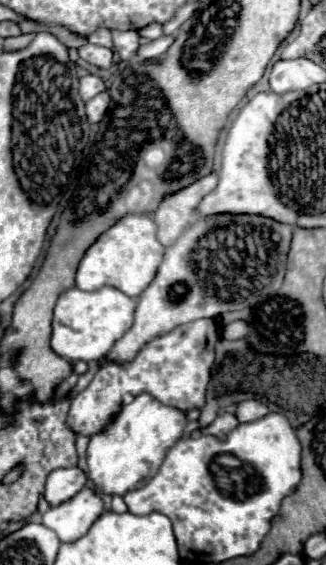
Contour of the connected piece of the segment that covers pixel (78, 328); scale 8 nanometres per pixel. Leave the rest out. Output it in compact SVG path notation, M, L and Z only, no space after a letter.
M72 287L58 297L54 307L50 345L66 361L98 361L130 329L134 307L136 301L114 287L102 287L92 293Z

